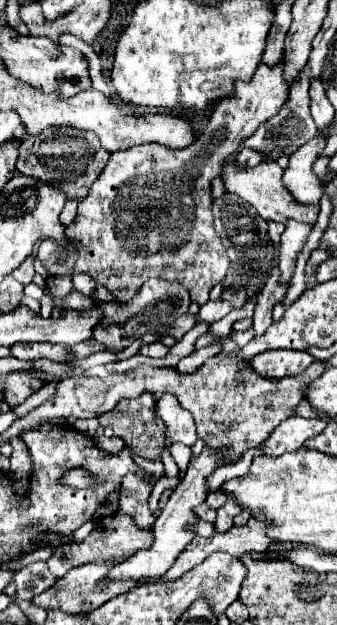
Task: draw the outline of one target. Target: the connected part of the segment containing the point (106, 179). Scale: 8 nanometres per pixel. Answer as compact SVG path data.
M282 62L274 68L260 64L250 82L236 82L234 96L224 98L214 108L206 130L188 148L170 150L160 144L142 144L114 152L100 178L92 184L86 200L78 202L76 218L68 226L70 234L66 228L66 238L76 242L76 246L60 246L52 240L44 240L40 244L36 256L48 268L50 276L68 276L76 272L90 274L96 284L106 286L120 304L126 304L148 278L164 278L170 282L176 280L190 290L194 302L198 302L200 306L206 304L210 290L226 276L226 270L230 266L220 236L212 226L210 182L220 176L224 162L240 150L242 140L252 136L256 128L272 118L288 100L288 86L282 78L282 72Z

